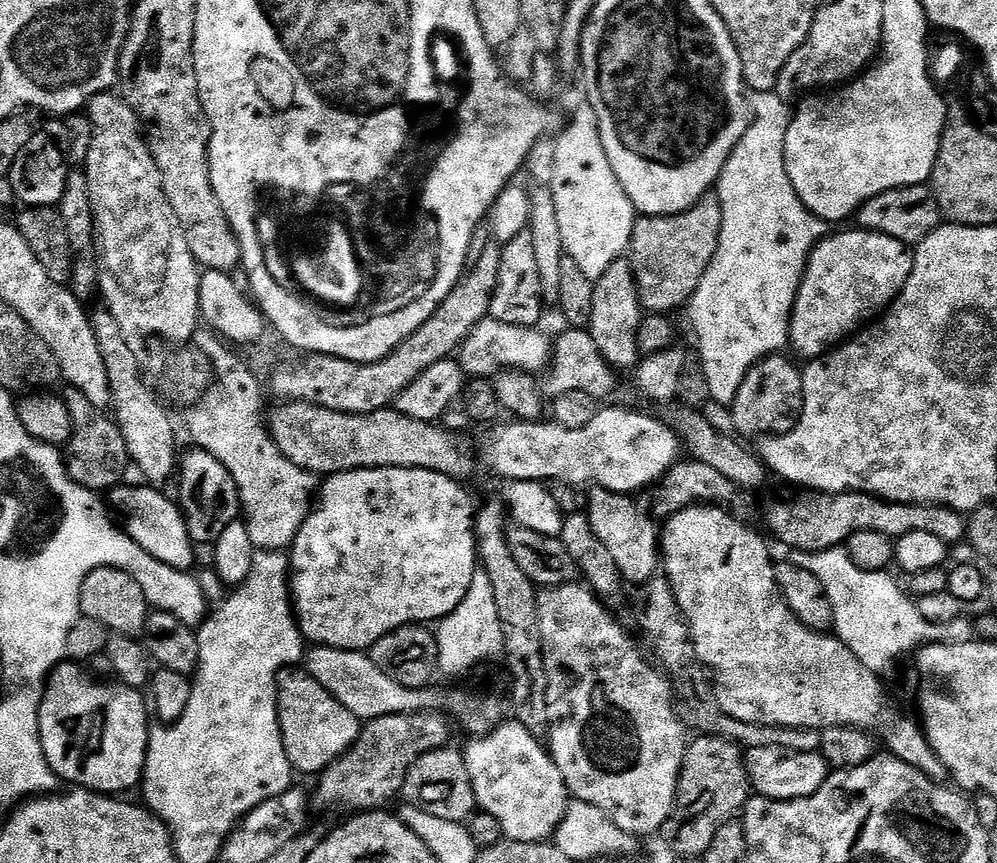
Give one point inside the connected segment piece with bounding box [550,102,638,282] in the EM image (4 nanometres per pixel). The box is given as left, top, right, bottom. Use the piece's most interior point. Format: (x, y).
(596, 218)

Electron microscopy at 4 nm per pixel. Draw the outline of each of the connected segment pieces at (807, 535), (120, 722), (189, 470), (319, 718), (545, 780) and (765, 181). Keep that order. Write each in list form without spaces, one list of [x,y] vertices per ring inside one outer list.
[[[837,492],[835,494],[800,494],[793,504],[772,504],[768,508],[768,526],[773,534],[792,552],[825,552],[847,545],[848,539],[858,530],[878,530],[899,538],[911,532],[934,534],[949,546],[963,541],[966,536],[966,520],[952,508],[937,504],[898,504],[895,500],[883,500],[868,492]]]
[[[61,662],[57,664],[48,682],[44,686],[44,696],[40,699],[40,737],[42,750],[46,754],[46,762],[52,767],[52,773],[61,781],[69,780],[69,785],[87,788],[89,792],[103,792],[105,794],[128,794],[132,787],[139,785],[144,779],[144,763],[148,761],[148,734],[150,731],[150,708],[144,705],[145,693],[138,688],[126,686],[123,682],[116,684],[99,684],[88,672],[83,672],[81,665],[76,662]]]
[[[191,449],[180,462],[180,496],[178,500],[185,516],[188,533],[193,545],[211,545],[231,523],[234,523],[242,512],[240,492],[233,476],[224,464],[204,449]]]
[[[303,667],[280,669],[276,677],[276,705],[286,758],[297,773],[323,772],[360,737],[360,717],[346,710],[346,706],[342,706],[342,702],[329,694]]]
[[[501,722],[493,732],[471,742],[463,753],[479,811],[494,814],[502,822],[507,839],[535,844],[551,841],[566,814],[570,797],[549,749],[526,726],[515,722]]]
[[[752,92],[748,107],[754,113],[752,124],[742,142],[732,151],[718,181],[718,195],[722,202],[722,234],[718,238],[718,250],[690,301],[692,328],[700,343],[699,363],[706,374],[706,382],[710,382],[712,400],[724,406],[734,402],[738,386],[742,386],[746,374],[758,361],[765,356],[783,353],[789,347],[792,311],[808,259],[830,232],[829,225],[800,201],[786,174],[786,130],[794,115],[789,101],[776,92]]]

